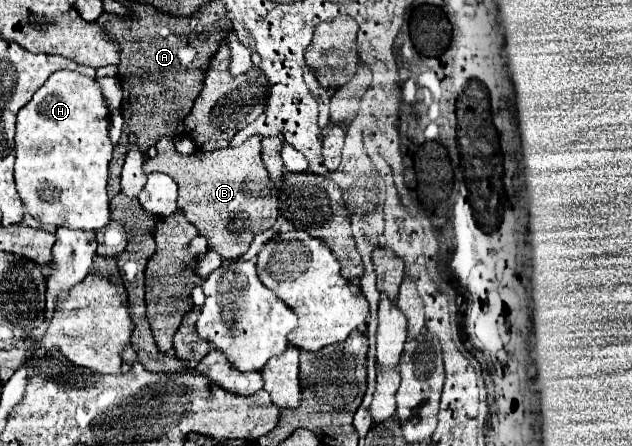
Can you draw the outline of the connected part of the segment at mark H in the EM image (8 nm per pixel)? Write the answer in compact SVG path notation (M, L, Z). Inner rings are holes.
M56 71L34 93L16 121L16 187L26 211L44 225L102 229L110 223L106 193L114 145L108 135L110 109L96 79L76 71Z

